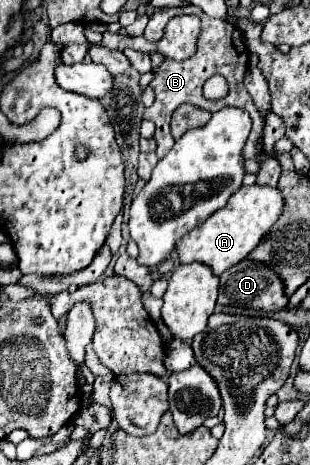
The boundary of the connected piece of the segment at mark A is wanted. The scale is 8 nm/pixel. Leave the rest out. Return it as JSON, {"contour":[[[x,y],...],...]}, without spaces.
{"contour":[[[242,186],[238,192],[232,194],[228,204],[214,212],[204,224],[196,226],[192,232],[182,236],[176,244],[176,252],[180,258],[180,264],[190,264],[190,262],[200,262],[210,266],[214,276],[220,276],[224,270],[232,268],[240,260],[256,248],[256,244],[262,240],[262,236],[272,228],[272,224],[280,218],[280,212],[284,208],[284,200],[280,196],[278,188],[268,188],[268,186]]]}

